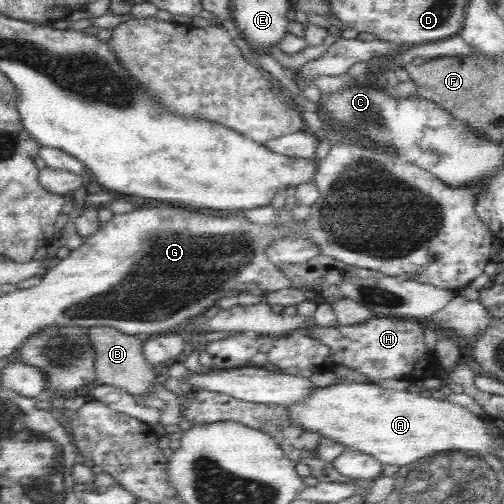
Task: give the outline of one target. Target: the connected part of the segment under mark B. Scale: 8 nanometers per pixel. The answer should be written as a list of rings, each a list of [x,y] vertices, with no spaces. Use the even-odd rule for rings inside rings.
[[[95,326],[88,328],[88,341],[94,349],[95,384],[124,389],[135,397],[136,394],[149,394],[158,383],[155,367],[144,359],[143,342],[135,335],[120,332],[113,326]]]

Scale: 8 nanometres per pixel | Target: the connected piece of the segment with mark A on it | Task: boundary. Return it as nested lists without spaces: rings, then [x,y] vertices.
[[[340,381],[326,388],[314,388],[284,409],[288,421],[304,432],[316,433],[348,450],[368,454],[384,466],[412,465],[414,461],[451,451],[491,452],[502,459],[502,448],[494,447],[492,435],[486,431],[486,423],[482,424],[480,416],[448,399],[436,400],[399,389],[384,390],[374,382]]]

